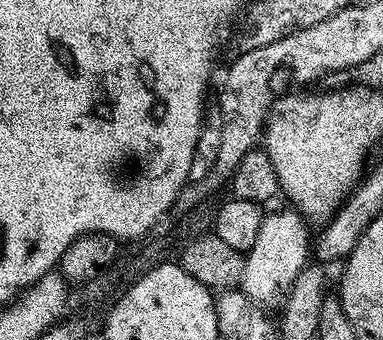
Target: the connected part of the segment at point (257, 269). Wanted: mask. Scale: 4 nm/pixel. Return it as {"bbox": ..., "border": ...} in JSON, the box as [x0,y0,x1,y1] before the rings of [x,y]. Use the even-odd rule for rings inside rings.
{"bbox":[239,206,310,306],"border":[[[286,206],[281,212],[269,211],[265,215],[262,226],[258,230],[258,238],[254,238],[254,246],[246,253],[244,258],[244,273],[239,282],[239,287],[242,289],[248,299],[257,306],[265,306],[271,300],[285,299],[286,293],[292,284],[298,278],[298,274],[309,263],[310,256],[304,253],[304,243],[308,240],[308,228],[303,216],[292,206]]]}

